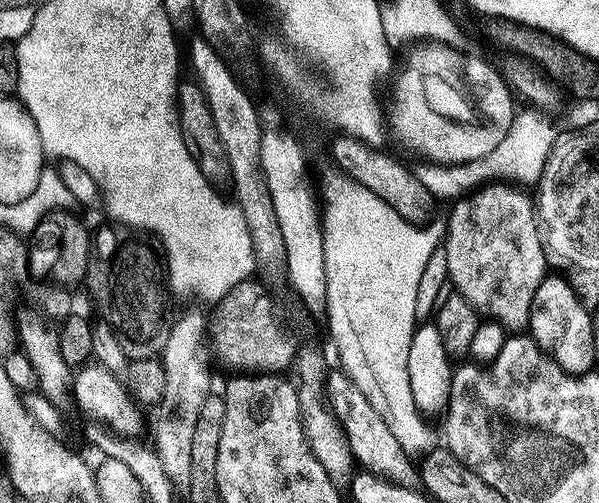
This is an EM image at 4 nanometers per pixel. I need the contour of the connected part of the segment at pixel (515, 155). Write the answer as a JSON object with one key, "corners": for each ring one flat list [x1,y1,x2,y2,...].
{"corners":[[516,111,509,134,501,142,501,146,497,146,489,155,482,156,479,160,466,160,463,164,432,167,431,177,426,177,425,180,428,192,455,192,460,188,460,193,467,194,487,181,507,181,515,186,538,185,545,170,545,162,549,158,552,146,555,145,557,132,551,129,551,124,543,117,546,115,542,111,527,111,531,112]]}

